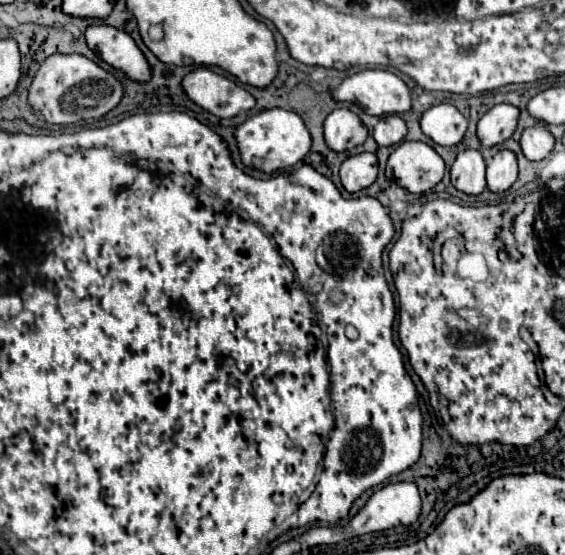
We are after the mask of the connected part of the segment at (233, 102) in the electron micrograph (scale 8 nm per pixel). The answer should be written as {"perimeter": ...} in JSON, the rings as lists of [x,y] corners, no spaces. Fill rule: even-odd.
{"perimeter":[[[206,67],[188,73],[182,87],[196,105],[218,117],[234,117],[256,105],[256,99],[244,87]]]}

